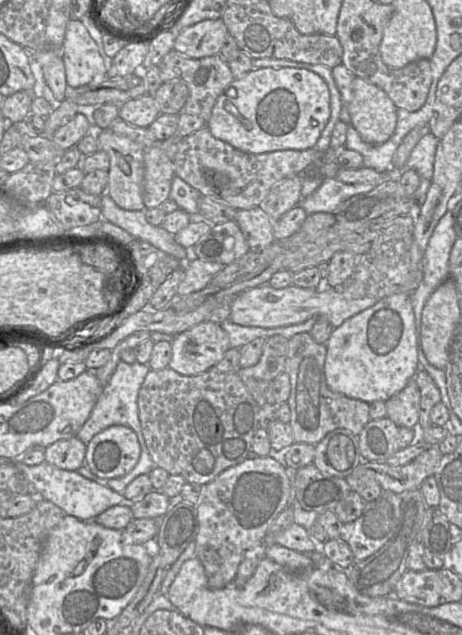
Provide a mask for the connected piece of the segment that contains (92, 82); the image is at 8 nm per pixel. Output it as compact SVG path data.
M69 20L61 56L69 88L97 86L107 78L98 45L80 20Z

